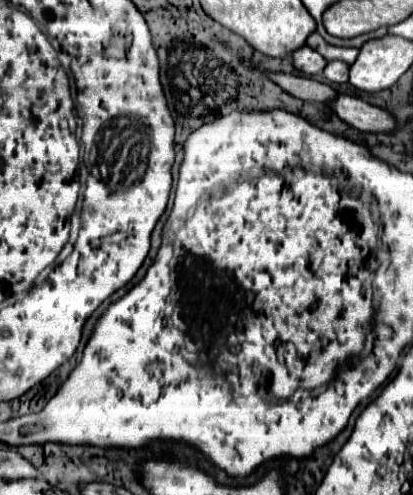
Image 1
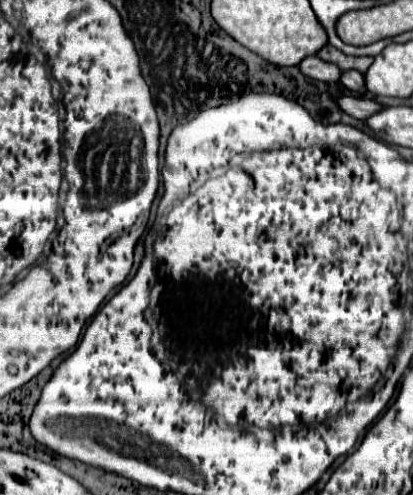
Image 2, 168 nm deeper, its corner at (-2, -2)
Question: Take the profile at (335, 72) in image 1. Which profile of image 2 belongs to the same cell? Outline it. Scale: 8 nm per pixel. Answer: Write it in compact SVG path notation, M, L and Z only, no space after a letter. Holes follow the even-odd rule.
M354 69L342 71L338 83L340 83L342 87L350 89L350 91L358 91L358 89L362 89L362 73L360 73L360 71L354 71Z

